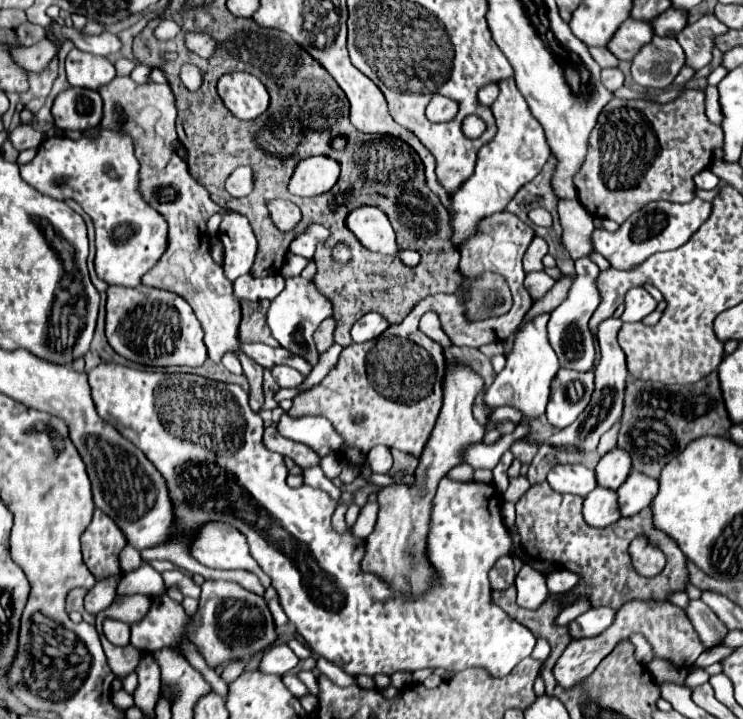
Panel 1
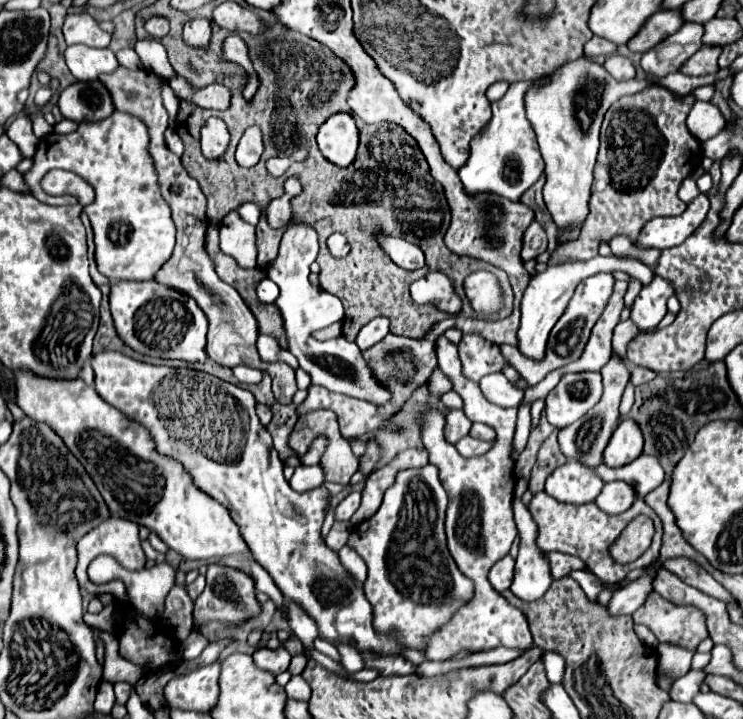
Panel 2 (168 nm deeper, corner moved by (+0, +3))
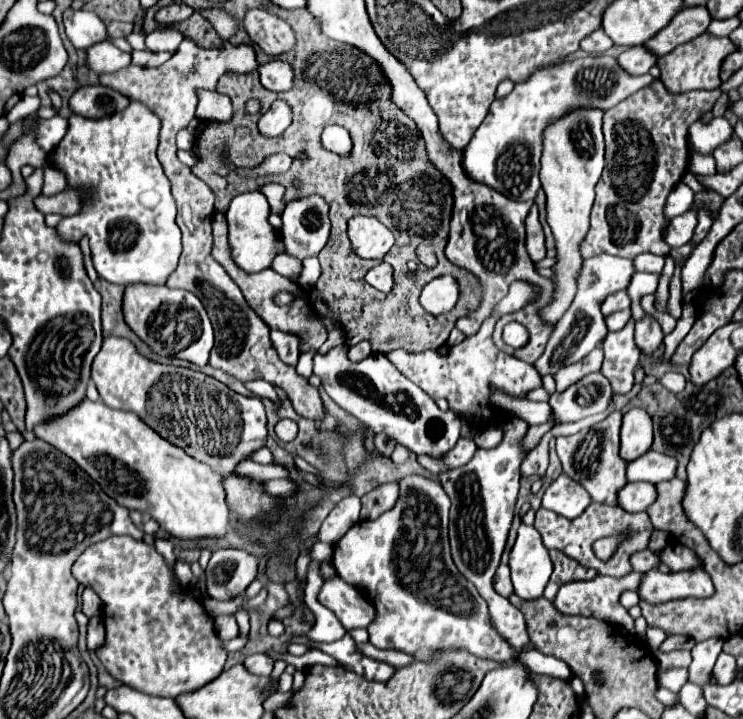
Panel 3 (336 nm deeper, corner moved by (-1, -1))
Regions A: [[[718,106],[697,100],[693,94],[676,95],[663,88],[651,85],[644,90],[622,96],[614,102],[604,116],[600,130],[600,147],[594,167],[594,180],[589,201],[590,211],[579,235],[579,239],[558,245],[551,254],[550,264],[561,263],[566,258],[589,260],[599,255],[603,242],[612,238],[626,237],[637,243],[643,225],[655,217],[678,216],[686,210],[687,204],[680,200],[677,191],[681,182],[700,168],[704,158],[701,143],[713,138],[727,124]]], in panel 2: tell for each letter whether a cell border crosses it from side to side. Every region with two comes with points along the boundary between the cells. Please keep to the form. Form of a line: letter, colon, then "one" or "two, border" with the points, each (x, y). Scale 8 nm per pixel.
A: two, border (696, 99), (688, 111), (686, 122), (690, 133), (700, 143)

